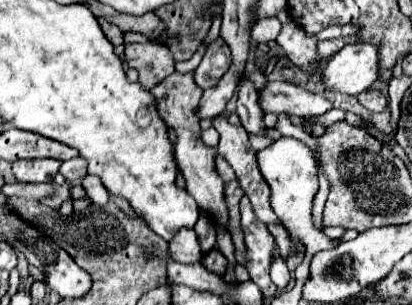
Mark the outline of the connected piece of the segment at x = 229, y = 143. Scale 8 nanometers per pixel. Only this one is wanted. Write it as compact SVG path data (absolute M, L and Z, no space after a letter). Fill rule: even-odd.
M223 116L213 118L213 128L215 128L215 130L219 132L219 136L221 136L219 146L217 146L217 152L233 166L233 170L235 170L235 174L237 174L237 180L241 182L241 188L245 190L245 196L249 196L257 218L261 218L261 222L265 222L265 224L271 224L271 222L277 222L277 224L279 224L279 218L273 214L273 210L271 210L271 206L269 206L269 192L271 192L271 190L269 190L265 178L261 176L261 172L259 172L259 168L257 168L255 150L253 150L251 144L249 144L249 134L245 132L245 128L243 128L243 126L233 126L233 124L229 124L229 120L223 118Z

